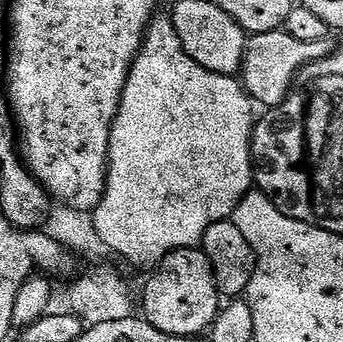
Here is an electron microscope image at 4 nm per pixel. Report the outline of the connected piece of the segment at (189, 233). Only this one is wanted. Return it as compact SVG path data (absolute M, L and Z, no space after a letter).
M154 16L145 28L145 40L141 42L141 50L137 52L125 89L121 93L121 106L117 118L113 120L113 130L109 140L109 174L105 177L105 194L101 196L101 201L91 213L96 239L101 240L111 252L118 253L123 260L130 261L133 265L149 265L148 267L156 266L157 262L164 259L171 251L200 246L209 228L220 221L230 220L241 200L255 185L251 156L255 105L246 93L244 84L236 76L224 77L215 71L207 71L207 67L195 63L195 59L187 55L183 47L183 39L179 39L179 31L175 31L172 16L161 16Z

